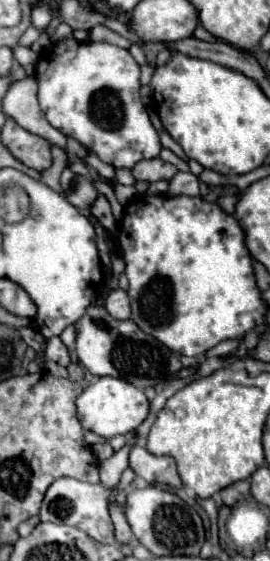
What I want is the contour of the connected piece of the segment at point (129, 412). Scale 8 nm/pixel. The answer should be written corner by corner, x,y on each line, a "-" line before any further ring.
99,377
95,383
85,387
83,393
77,397
77,417
83,429
93,431
95,435
101,435
105,439
135,431
143,423
147,413
149,413
149,399
145,397
145,393
135,385
117,377

